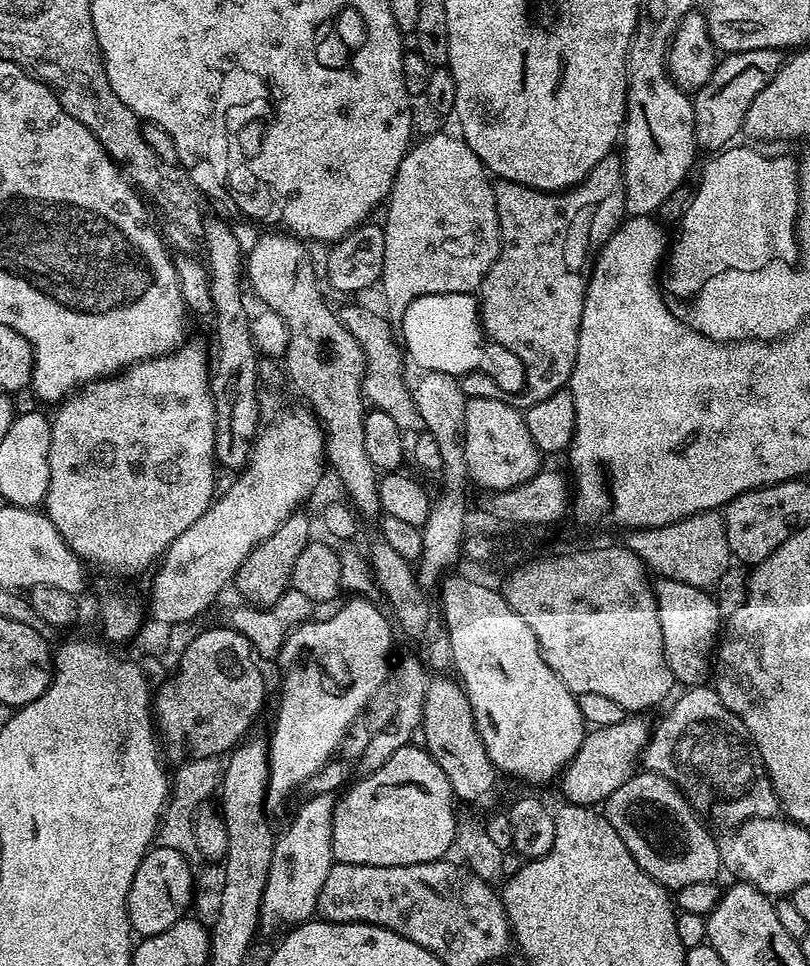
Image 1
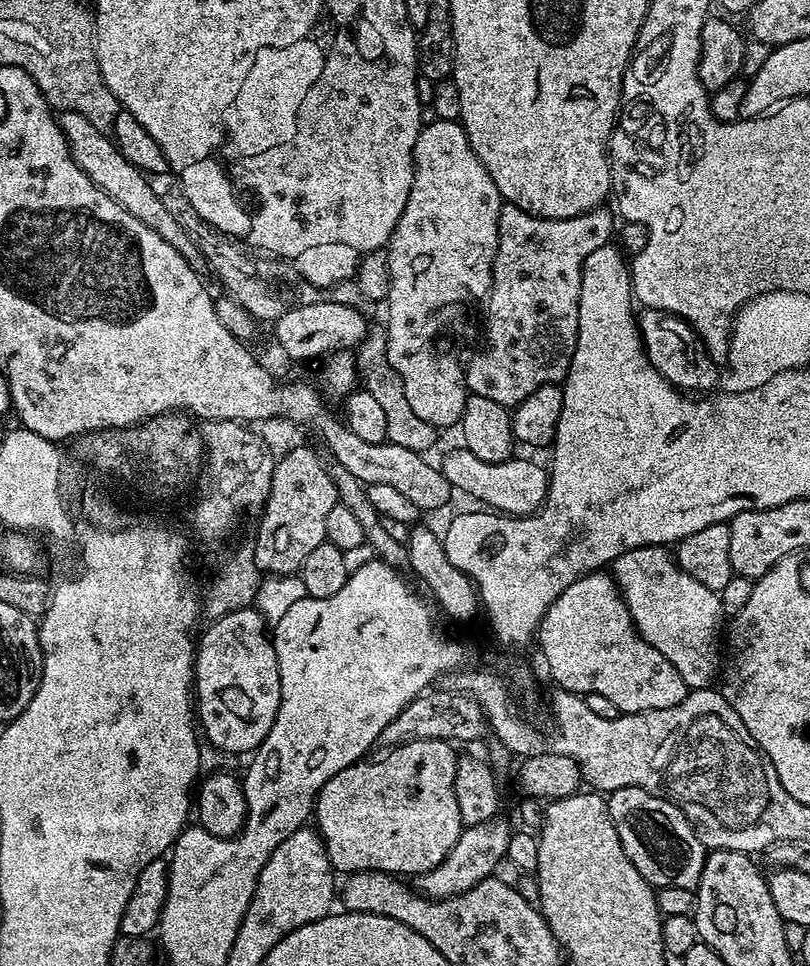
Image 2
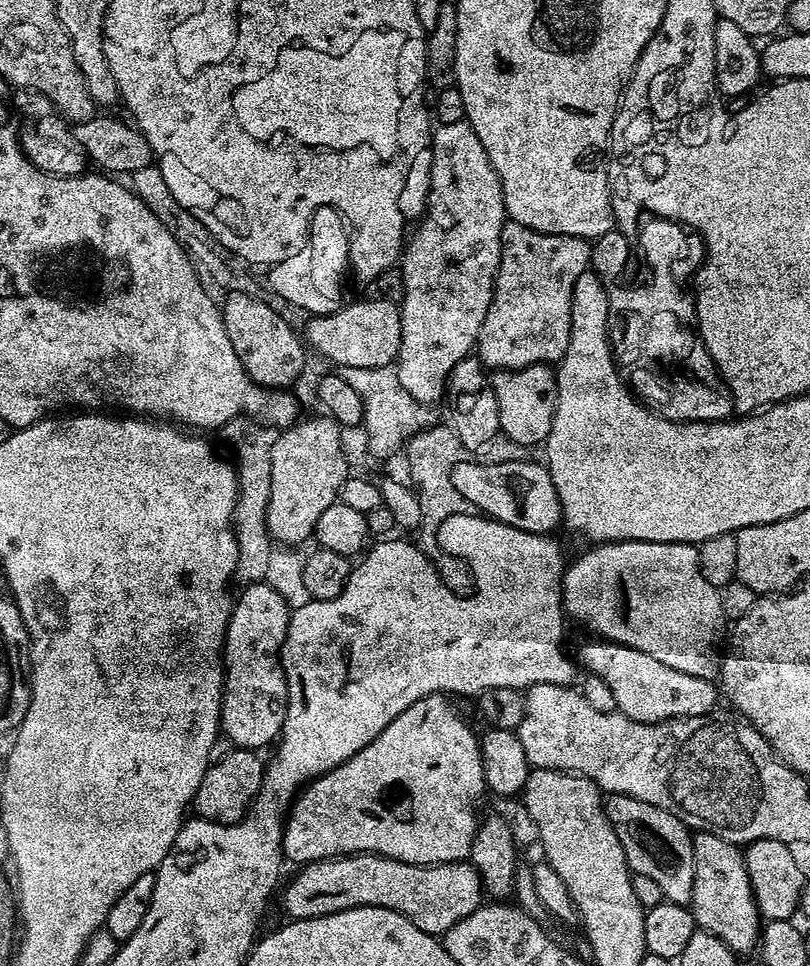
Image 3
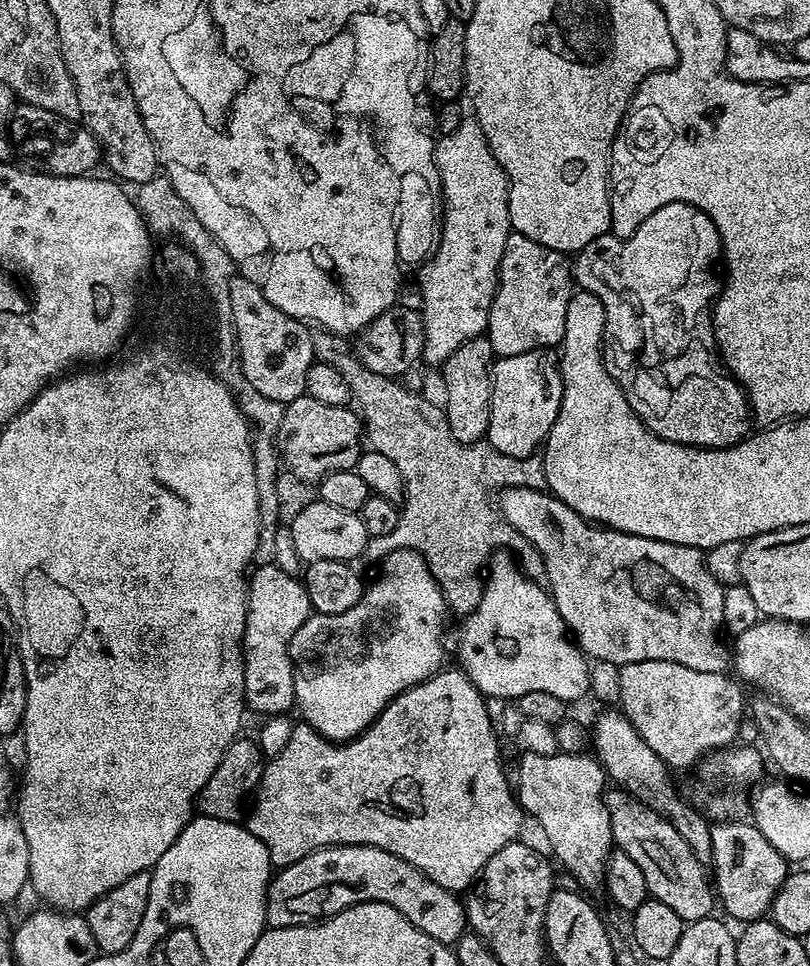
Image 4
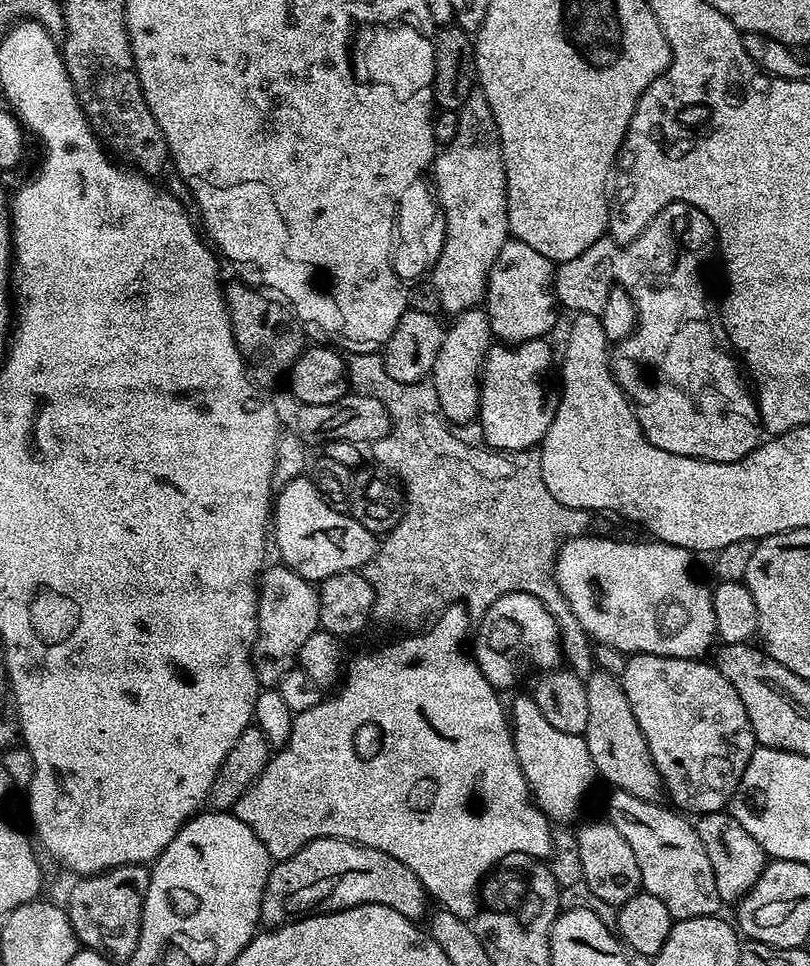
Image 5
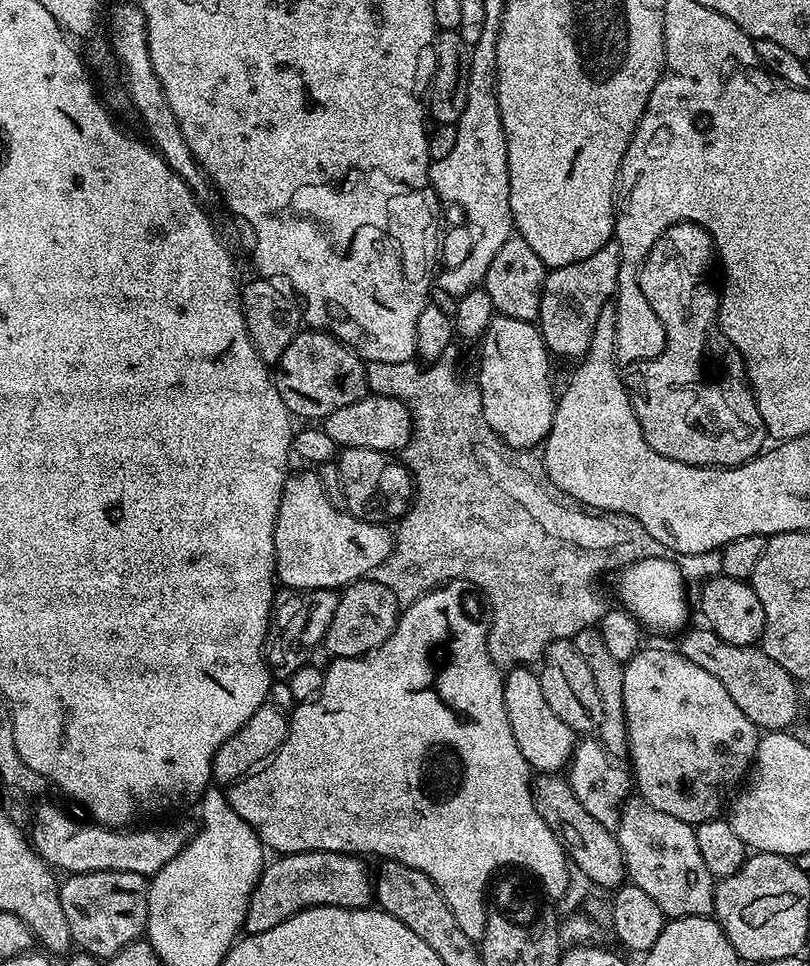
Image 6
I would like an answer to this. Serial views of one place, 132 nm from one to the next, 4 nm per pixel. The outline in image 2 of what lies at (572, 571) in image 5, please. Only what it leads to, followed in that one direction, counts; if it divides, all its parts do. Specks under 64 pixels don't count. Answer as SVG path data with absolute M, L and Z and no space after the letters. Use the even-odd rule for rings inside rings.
M457 446L445 454L441 460L438 460L440 473L446 478L446 482L452 484L453 489L469 492L472 496L480 496L484 492L484 500L489 509L495 510L500 514L509 516L530 516L540 511L544 500L548 497L548 478L549 469L540 464L535 464L532 460L516 460L509 458L502 462L482 462L468 448ZM664 546L635 548L622 554L612 561L610 575L620 589L620 597L630 610L630 618L641 638L650 642L650 646L682 674L689 689L709 687L717 679L722 664L719 595L690 578L677 564L675 555Z

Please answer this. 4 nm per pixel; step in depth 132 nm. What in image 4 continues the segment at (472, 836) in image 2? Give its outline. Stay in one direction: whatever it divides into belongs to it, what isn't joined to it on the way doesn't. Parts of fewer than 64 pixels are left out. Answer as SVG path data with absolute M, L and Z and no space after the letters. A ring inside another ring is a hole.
M336 844L298 862L288 864L273 875L268 886L264 919L268 928L293 928L315 924L342 910L366 902L394 906L418 930L449 946L466 932L466 904L455 892L438 886L410 862L381 848L365 844Z

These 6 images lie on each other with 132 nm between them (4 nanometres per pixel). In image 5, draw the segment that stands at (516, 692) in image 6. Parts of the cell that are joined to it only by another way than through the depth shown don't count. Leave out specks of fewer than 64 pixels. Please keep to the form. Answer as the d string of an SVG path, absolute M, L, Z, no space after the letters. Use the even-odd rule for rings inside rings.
M532 694L516 696L513 698L512 704L510 700L510 727L514 750L518 754L518 766L522 766L522 774L528 783L528 791L532 793L532 798L540 807L540 811L552 822L574 819L580 803L587 798L588 791L592 788L592 780L597 779L596 767L590 758L590 750L586 746L583 736L562 734L562 730L550 726L550 722L546 722L542 710L538 710L538 702L535 695Z

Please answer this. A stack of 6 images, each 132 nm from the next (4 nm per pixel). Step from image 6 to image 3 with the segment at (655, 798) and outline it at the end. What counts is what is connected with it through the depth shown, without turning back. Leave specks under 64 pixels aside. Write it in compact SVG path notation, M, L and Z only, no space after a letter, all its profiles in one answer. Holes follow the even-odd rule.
M592 638L589 641L580 648L579 663L582 668L584 663L585 673L606 682L610 694L614 694L616 711L626 718L643 724L661 724L663 720L705 716L717 707L718 688L713 681L694 678L694 674L682 674L682 670L674 670L658 662L658 658L642 654L642 650L615 644L612 640Z

